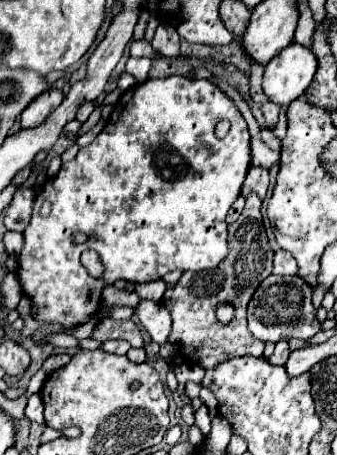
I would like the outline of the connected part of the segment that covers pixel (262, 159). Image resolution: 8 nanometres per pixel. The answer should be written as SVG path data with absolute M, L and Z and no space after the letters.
M205 68L194 69L194 72L197 79L204 78L210 80L234 100L234 103L248 125L249 133L251 135L251 150L253 155L251 159L251 166L270 169L276 165L280 158L279 152L271 150L261 141L261 127L259 127L251 112L251 109L247 103L244 102L239 93L233 87L229 86L225 81L218 79L211 71Z

